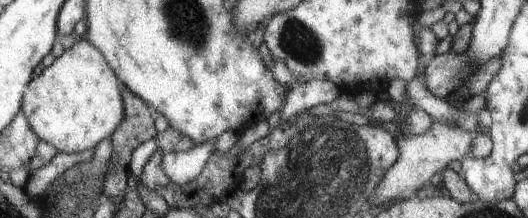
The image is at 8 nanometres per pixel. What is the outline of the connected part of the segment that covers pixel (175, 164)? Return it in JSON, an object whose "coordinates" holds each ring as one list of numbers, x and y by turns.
{"coordinates":[[206,141,190,151,168,152,162,155,162,169,178,186,189,184,204,171,213,153,214,141]]}

